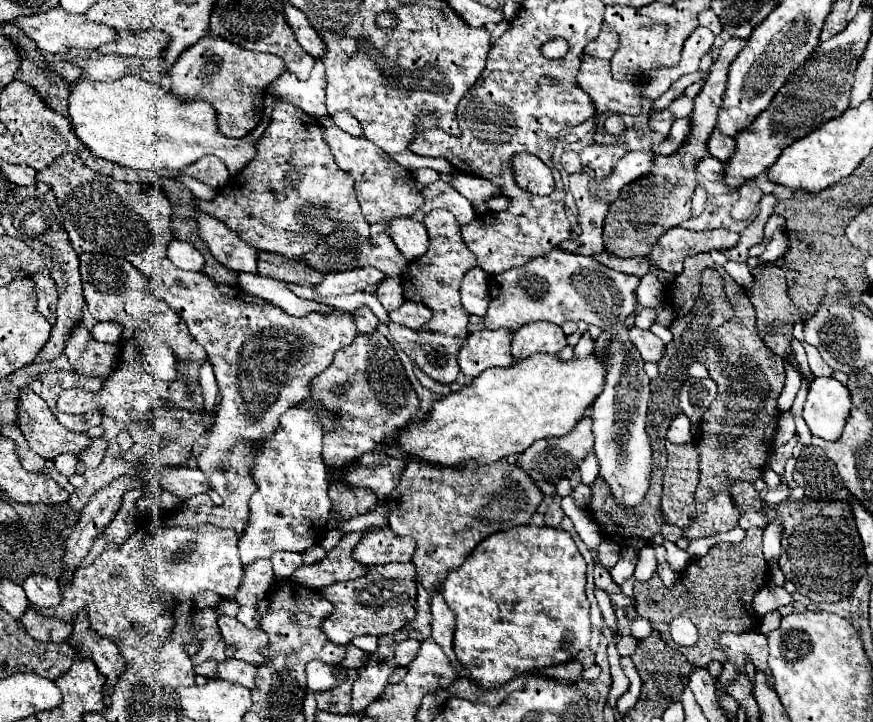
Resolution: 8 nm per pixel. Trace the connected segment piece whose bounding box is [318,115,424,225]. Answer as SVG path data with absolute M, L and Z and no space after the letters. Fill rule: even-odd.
M324 115L318 121L320 121L324 139L330 145L338 167L348 171L354 177L356 181L354 189L356 189L356 195L362 207L362 215L370 225L380 223L380 221L400 219L400 217L412 217L414 211L418 211L424 205L424 197L418 193L412 173L408 173L404 167L392 161L392 157L388 157L386 151L382 151L378 145L374 145L364 135L354 137L342 131L340 127L336 127L330 115Z

